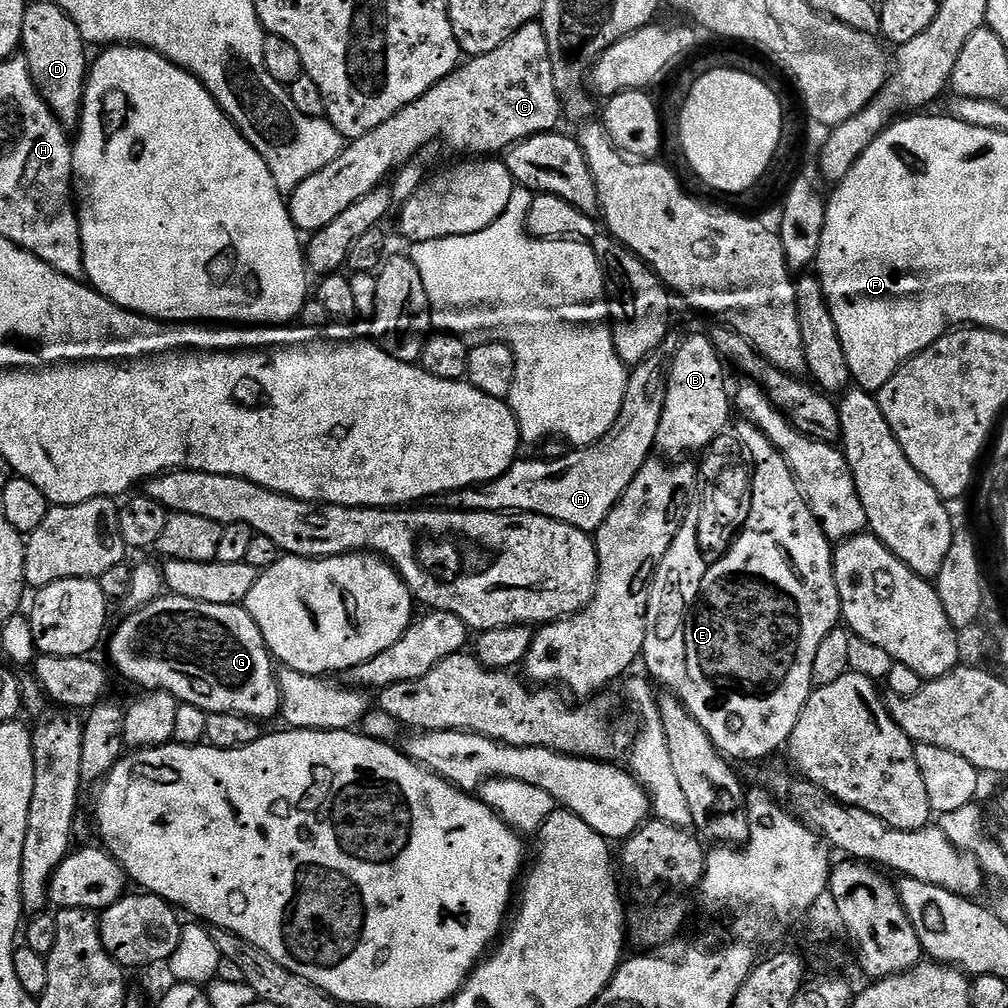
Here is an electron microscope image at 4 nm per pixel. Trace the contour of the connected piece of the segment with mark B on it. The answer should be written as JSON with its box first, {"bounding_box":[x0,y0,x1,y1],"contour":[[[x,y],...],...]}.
{"bounding_box":[656,334,734,458],"contour":[[[704,334],[704,336],[684,336],[680,341],[678,350],[674,354],[672,359],[672,365],[668,371],[668,385],[666,386],[666,406],[662,406],[662,422],[658,422],[658,434],[656,435],[656,448],[659,449],[665,457],[668,458],[684,458],[687,452],[700,452],[703,453],[717,438],[719,438],[724,431],[729,427],[730,421],[733,419],[731,416],[734,416],[734,404],[730,399],[730,388],[728,392],[728,380],[724,377],[724,368],[726,369],[725,361],[720,359],[718,350],[714,346],[711,335]]]}

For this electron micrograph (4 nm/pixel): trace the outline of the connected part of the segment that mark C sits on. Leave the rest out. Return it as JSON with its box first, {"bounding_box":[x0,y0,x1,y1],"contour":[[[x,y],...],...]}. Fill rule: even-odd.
{"bounding_box":[286,22,562,234],"contour":[[[533,22],[522,27],[502,42],[490,54],[471,57],[461,63],[442,82],[438,82],[422,98],[410,102],[394,118],[382,122],[370,134],[351,141],[330,166],[322,166],[318,174],[310,174],[287,197],[286,207],[292,225],[301,234],[311,234],[330,226],[346,206],[354,206],[358,198],[370,194],[375,188],[381,187],[408,160],[413,160],[431,146],[435,140],[445,140],[456,152],[468,152],[472,158],[492,158],[497,154],[507,153],[508,149],[531,136],[543,132],[555,132],[559,120],[562,120],[560,95],[554,82],[554,66],[550,62],[550,46],[546,42],[543,23]]]}

